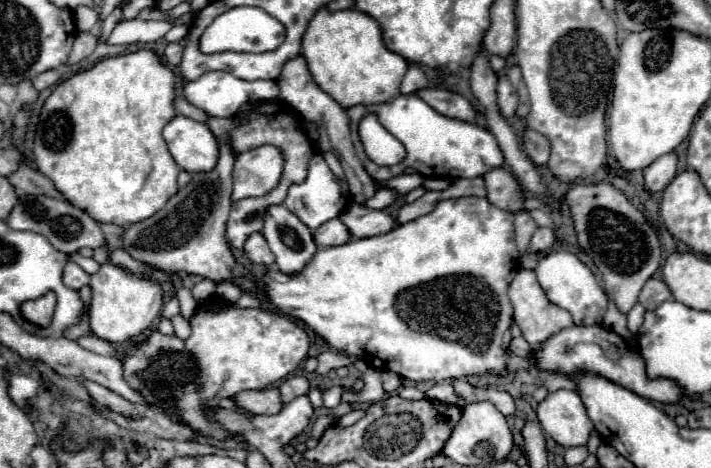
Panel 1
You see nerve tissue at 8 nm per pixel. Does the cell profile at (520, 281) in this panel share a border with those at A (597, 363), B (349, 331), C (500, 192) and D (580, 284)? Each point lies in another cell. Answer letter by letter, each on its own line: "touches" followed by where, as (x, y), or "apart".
A: touches (554, 334)
B: touches (508, 295)
C: apart
D: touches (550, 300)

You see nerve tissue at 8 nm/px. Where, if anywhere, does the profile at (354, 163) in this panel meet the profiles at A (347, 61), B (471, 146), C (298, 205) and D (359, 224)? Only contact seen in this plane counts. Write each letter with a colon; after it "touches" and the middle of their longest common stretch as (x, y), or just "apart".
A: touches (319, 86)
B: touches (349, 124)
C: touches (348, 190)
D: touches (358, 202)

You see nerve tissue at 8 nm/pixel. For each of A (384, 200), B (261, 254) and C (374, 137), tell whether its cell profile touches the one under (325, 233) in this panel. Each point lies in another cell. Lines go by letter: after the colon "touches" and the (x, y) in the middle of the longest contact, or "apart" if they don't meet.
A: apart
B: apart
C: apart

